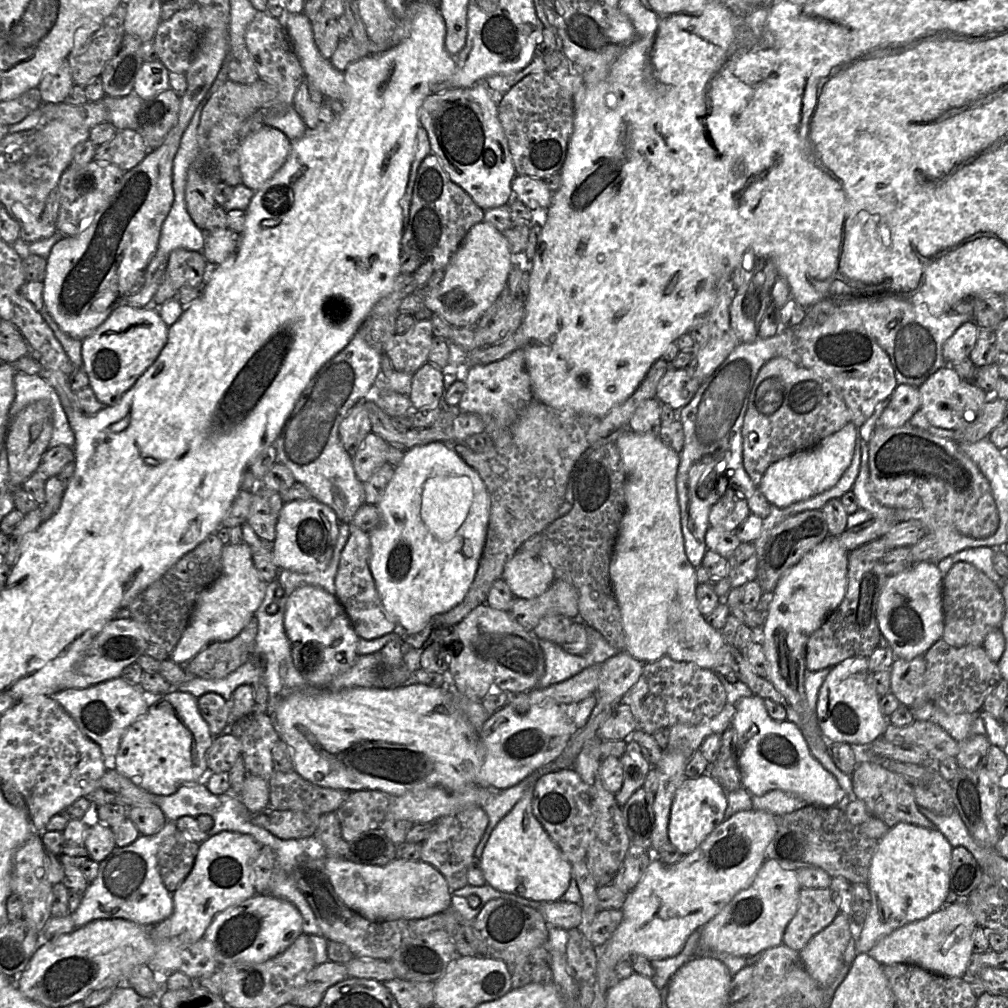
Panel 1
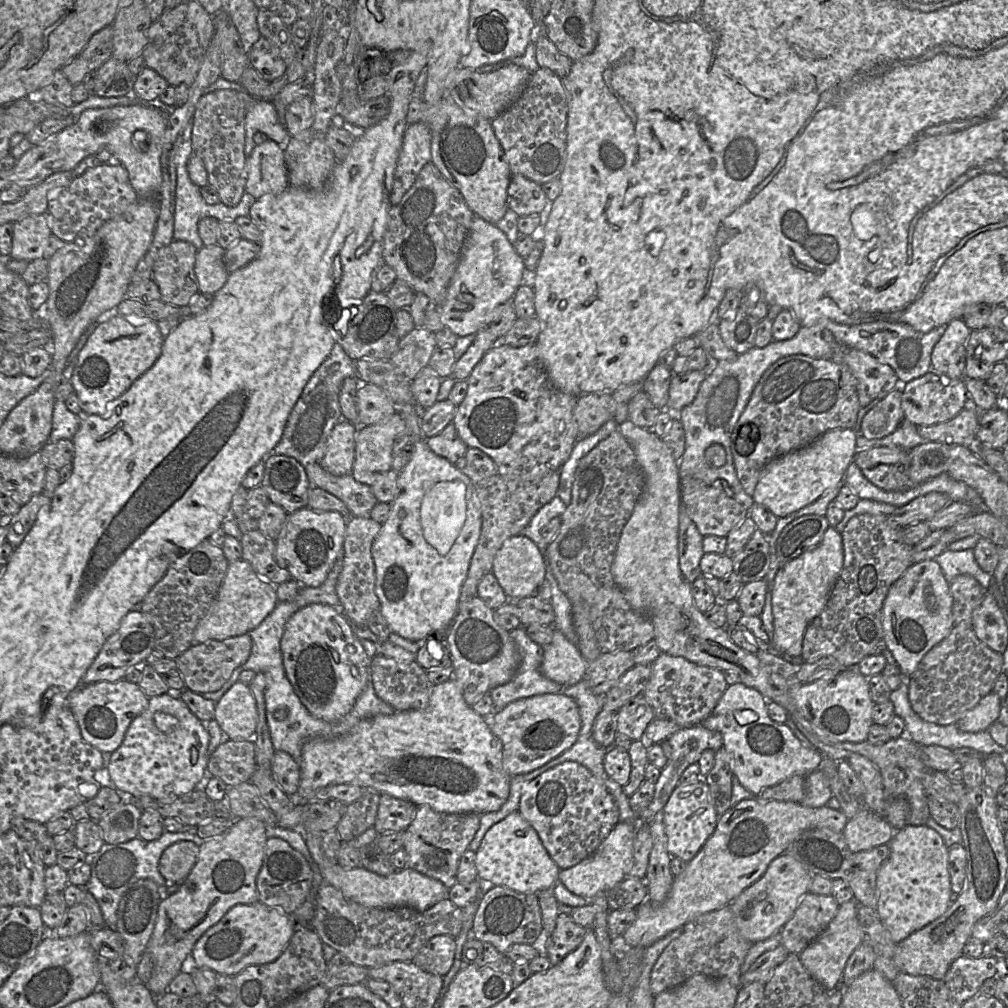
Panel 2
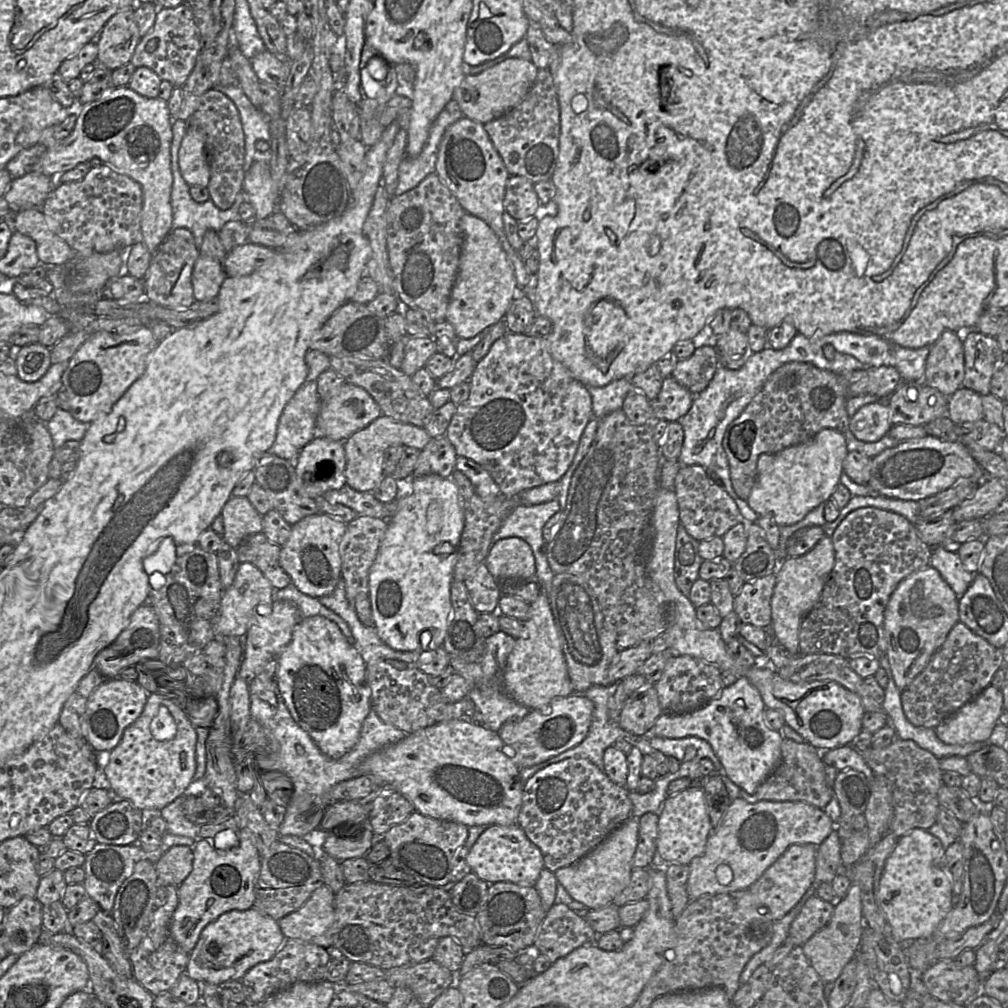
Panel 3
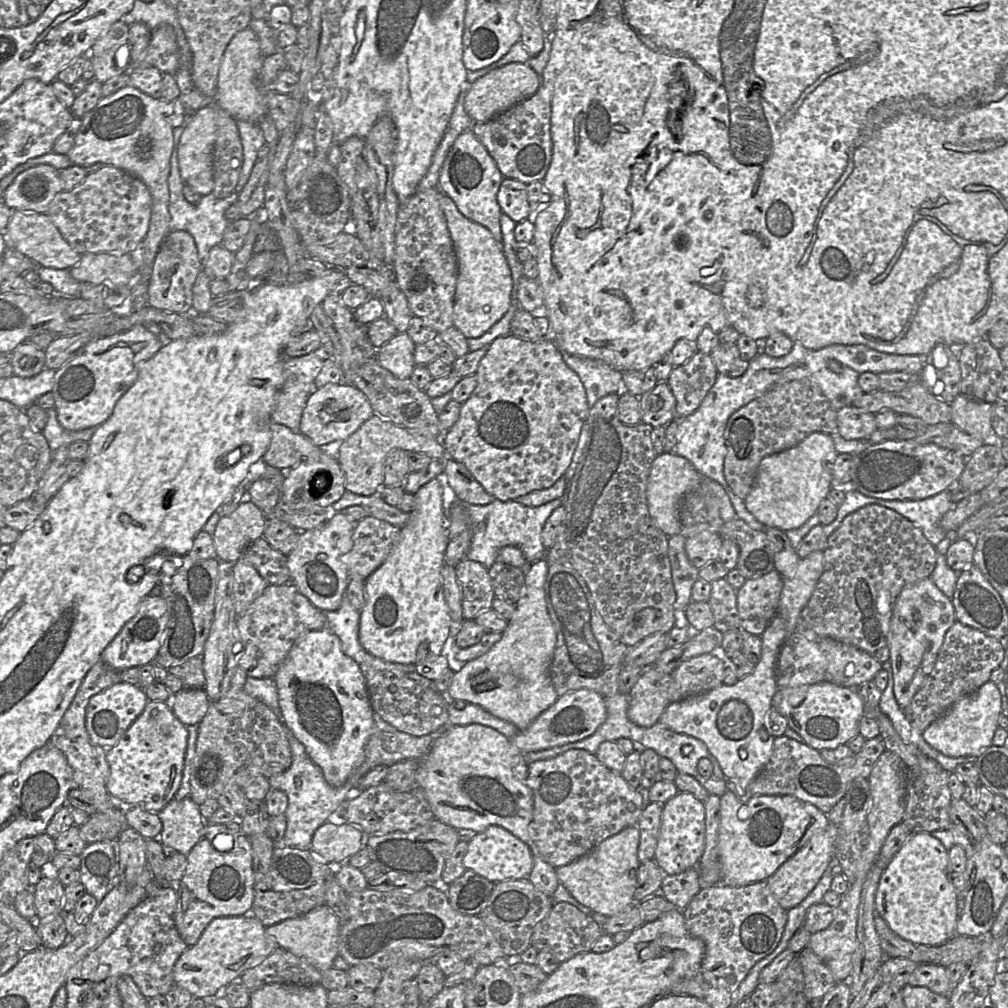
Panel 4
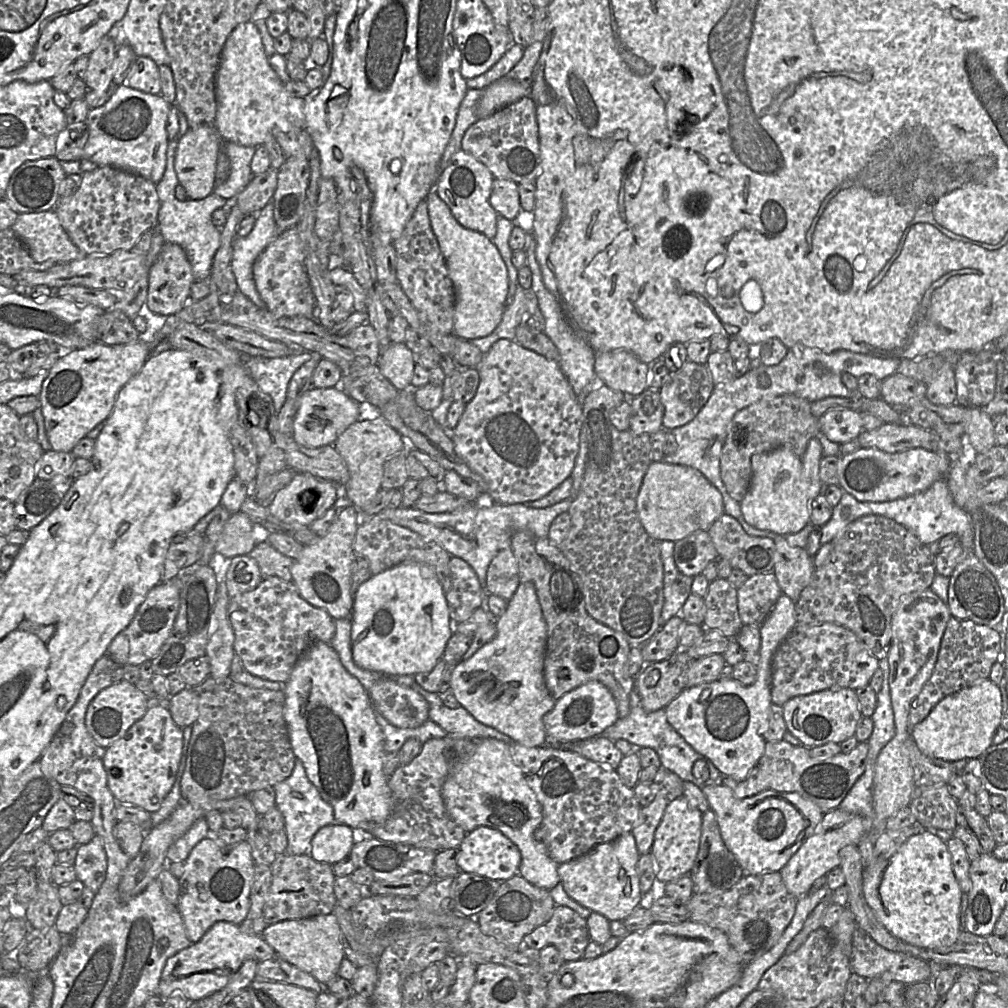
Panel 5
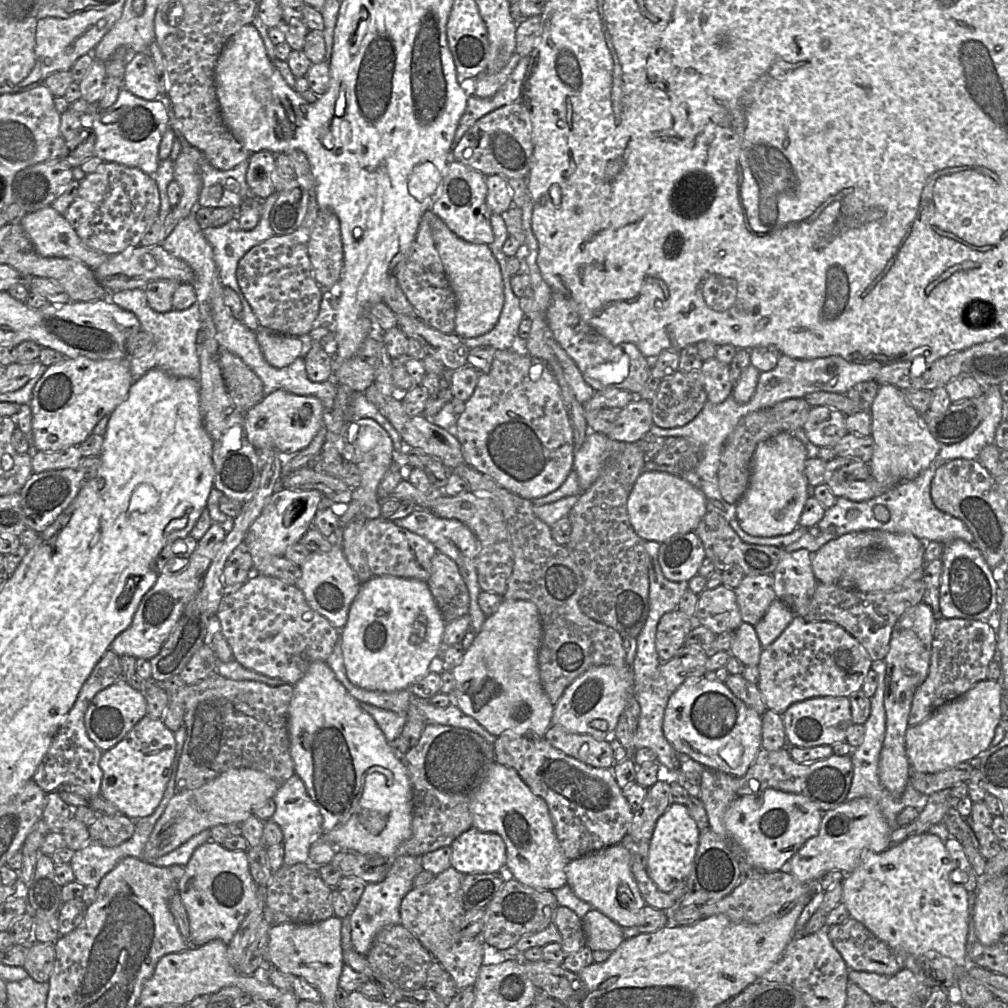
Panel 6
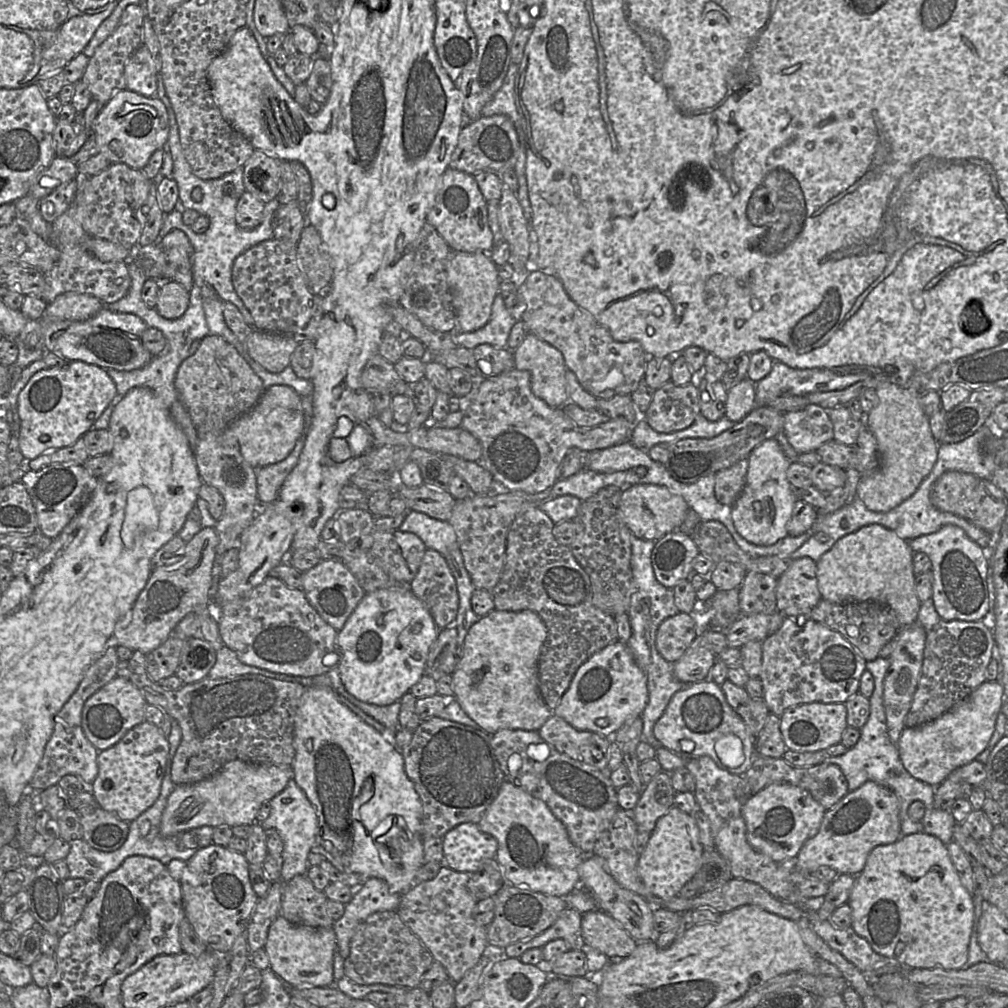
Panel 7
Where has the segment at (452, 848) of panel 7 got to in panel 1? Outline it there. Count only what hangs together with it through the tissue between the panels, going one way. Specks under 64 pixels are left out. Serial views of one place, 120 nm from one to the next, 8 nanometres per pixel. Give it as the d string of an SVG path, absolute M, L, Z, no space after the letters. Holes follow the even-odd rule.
M536 770L525 778L528 786L522 798L495 826L480 861L486 883L493 888L530 900L554 902L561 899L569 887L572 879L572 864L563 856L532 811L533 789L537 780L543 775L541 770Z

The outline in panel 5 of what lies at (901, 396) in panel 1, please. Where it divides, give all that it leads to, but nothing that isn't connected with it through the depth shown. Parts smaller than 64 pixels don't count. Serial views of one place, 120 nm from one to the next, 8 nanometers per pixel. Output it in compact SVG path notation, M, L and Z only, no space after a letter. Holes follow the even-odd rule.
M844 407L825 412L819 417L819 426L828 440L838 444L854 441L864 431L862 413Z

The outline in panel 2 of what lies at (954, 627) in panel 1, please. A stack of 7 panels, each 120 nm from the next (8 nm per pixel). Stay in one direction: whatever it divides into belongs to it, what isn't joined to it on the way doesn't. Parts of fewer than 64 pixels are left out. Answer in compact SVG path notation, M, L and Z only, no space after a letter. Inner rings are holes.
M960 574L950 583L949 588L953 598L952 613L955 625L972 627L972 615L982 603L987 589L973 576Z

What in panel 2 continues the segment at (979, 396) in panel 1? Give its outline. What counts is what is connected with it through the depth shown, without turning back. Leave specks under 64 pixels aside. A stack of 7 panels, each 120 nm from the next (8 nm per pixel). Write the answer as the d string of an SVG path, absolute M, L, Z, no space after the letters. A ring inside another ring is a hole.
M929 370L923 376L913 379L902 385L901 407L904 418L917 426L930 426L947 422L956 417L965 407L965 402L970 397L963 379L952 379L947 375Z

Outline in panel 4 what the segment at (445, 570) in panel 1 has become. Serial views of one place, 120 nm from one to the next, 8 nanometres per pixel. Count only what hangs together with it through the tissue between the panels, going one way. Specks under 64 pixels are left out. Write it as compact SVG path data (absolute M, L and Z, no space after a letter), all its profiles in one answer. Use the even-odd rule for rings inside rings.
M432 479L423 485L418 492L415 494L416 506L415 509L410 513L407 523L401 527L400 537L392 550L391 554L388 556L386 561L376 569L365 581L365 605L360 611L360 622L359 622L359 641L362 647L371 655L378 657L387 662L394 662L400 664L416 664L418 648L421 644L428 644L429 655L438 657L440 655L446 655L447 647L453 646L453 634L454 634L454 624L450 616L450 608L447 605L444 596L443 587L443 576L442 568L445 565L445 554L447 546L449 544L449 518L447 512L443 505L443 494L444 487L441 482L437 479Z

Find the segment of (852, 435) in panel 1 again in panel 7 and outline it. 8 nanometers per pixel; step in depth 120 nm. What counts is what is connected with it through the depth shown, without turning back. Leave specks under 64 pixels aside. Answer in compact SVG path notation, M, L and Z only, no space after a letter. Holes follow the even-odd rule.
M775 437L756 446L748 456L745 485L732 505L731 517L738 533L748 542L769 546L788 535L787 523L791 517L797 491L787 480L790 462Z

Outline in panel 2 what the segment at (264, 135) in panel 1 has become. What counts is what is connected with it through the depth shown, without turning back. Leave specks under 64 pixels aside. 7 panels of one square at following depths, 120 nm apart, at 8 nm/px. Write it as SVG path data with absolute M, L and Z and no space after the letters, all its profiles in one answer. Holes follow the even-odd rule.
M267 138L256 145L247 158L245 191L259 199L265 194L279 194L289 187L284 148Z

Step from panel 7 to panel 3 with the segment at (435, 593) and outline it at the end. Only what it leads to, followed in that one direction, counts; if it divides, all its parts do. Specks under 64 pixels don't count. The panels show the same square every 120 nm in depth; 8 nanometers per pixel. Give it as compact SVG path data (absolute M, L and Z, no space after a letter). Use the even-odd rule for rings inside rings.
M482 563L463 582L471 603L479 614L496 613L499 599L503 595L500 582L491 574L486 563Z

